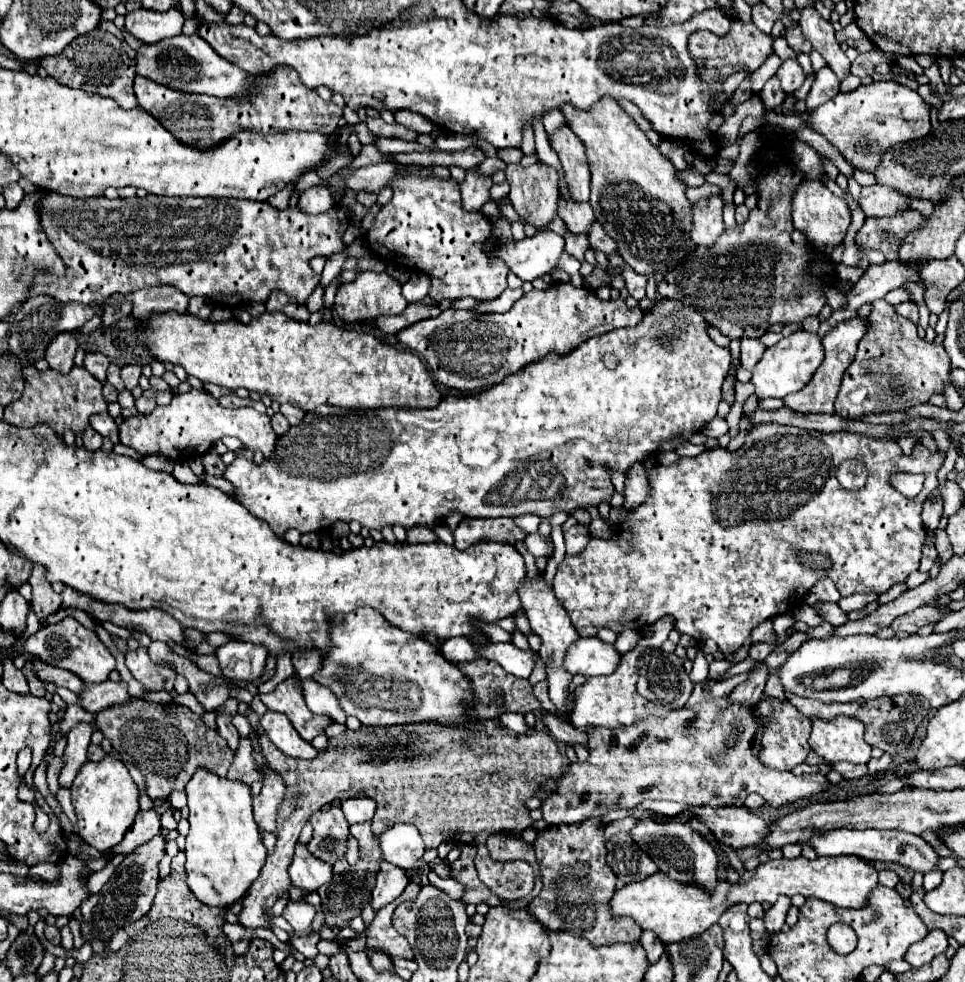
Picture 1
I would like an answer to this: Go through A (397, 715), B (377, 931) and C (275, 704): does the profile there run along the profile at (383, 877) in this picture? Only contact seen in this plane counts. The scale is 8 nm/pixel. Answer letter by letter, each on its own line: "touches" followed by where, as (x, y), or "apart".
A: apart
B: touches (394, 899)
C: apart

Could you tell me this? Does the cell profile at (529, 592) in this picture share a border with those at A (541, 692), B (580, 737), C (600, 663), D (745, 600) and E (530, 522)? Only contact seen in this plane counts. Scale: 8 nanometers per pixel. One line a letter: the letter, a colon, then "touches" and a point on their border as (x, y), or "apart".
A: touches (549, 696)
B: touches (561, 717)
C: touches (563, 658)
D: touches (565, 611)
E: apart

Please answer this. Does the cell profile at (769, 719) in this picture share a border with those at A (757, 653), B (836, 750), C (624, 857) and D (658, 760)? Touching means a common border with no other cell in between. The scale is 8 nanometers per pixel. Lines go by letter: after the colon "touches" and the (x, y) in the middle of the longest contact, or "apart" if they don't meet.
A: apart
B: touches (809, 736)
C: apart
D: touches (759, 744)

